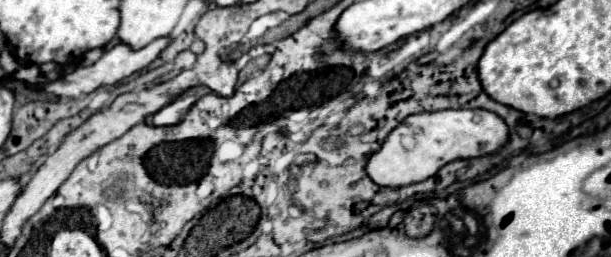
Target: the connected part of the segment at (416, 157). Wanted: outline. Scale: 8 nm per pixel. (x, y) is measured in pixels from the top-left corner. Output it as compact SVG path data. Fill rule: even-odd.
M439 110L419 112L407 116L395 130L389 132L379 152L375 152L365 172L379 186L399 188L427 180L437 174L439 168L457 158L477 158L497 152L509 136L509 128L497 114L489 110Z

